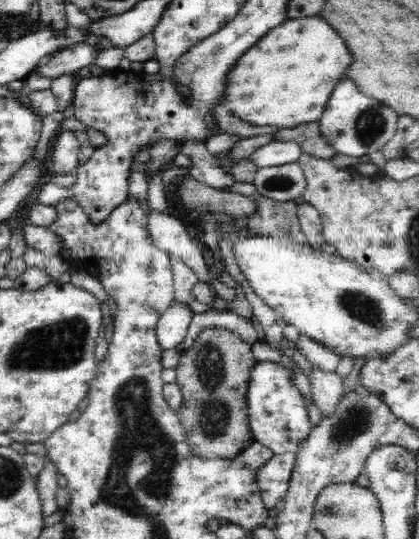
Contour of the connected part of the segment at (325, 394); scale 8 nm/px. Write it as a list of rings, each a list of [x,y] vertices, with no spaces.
[[[315,368],[310,384],[314,403],[319,408],[321,415],[330,418],[335,413],[341,393],[343,393],[341,378],[335,372],[323,372]]]

